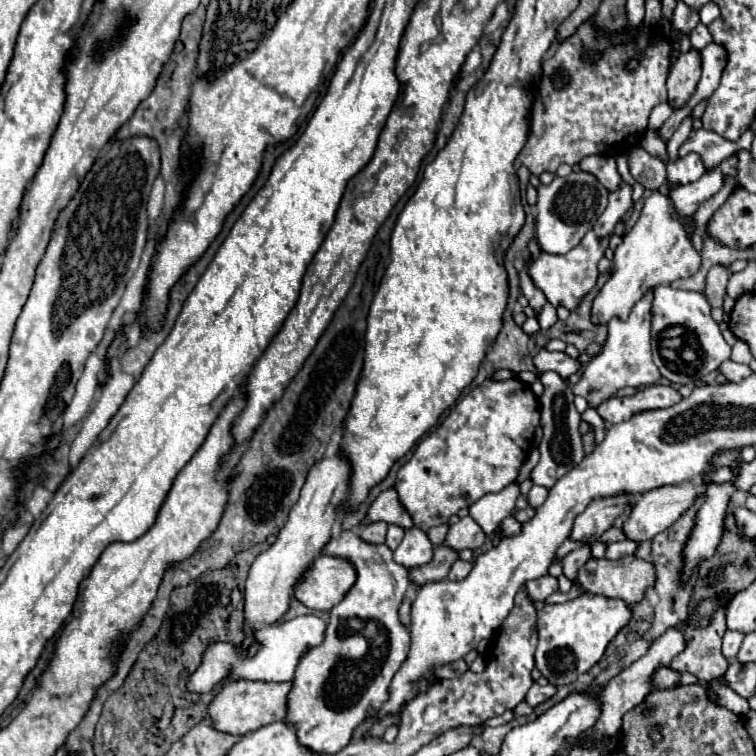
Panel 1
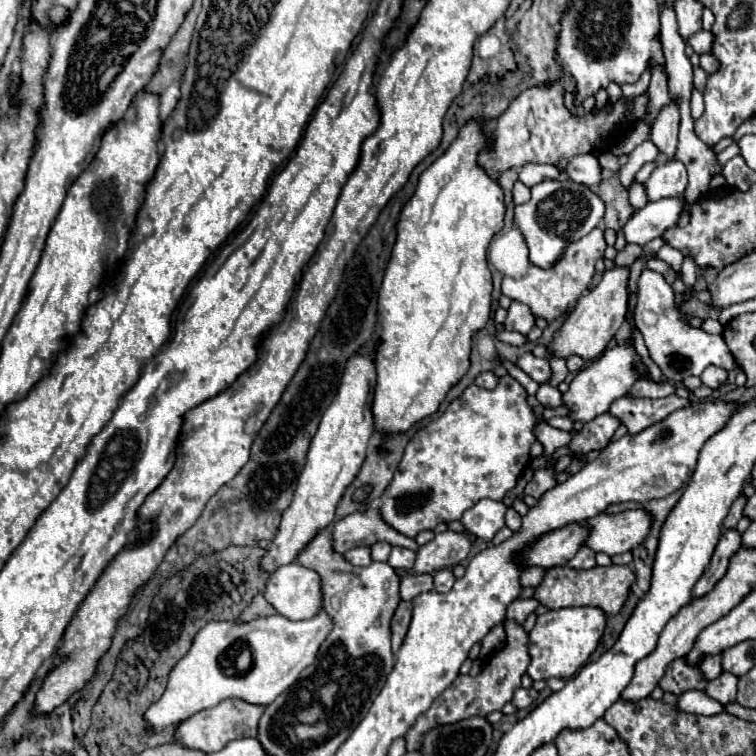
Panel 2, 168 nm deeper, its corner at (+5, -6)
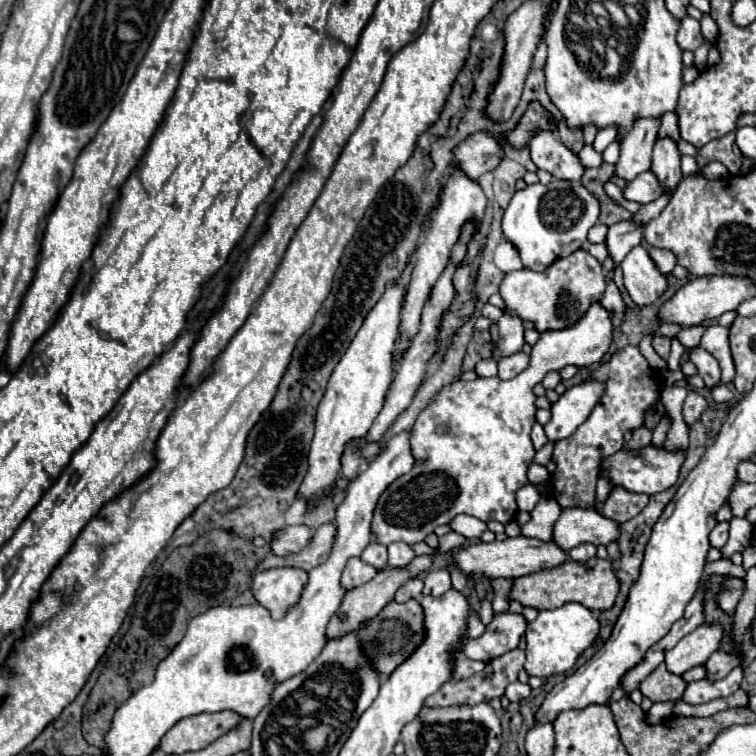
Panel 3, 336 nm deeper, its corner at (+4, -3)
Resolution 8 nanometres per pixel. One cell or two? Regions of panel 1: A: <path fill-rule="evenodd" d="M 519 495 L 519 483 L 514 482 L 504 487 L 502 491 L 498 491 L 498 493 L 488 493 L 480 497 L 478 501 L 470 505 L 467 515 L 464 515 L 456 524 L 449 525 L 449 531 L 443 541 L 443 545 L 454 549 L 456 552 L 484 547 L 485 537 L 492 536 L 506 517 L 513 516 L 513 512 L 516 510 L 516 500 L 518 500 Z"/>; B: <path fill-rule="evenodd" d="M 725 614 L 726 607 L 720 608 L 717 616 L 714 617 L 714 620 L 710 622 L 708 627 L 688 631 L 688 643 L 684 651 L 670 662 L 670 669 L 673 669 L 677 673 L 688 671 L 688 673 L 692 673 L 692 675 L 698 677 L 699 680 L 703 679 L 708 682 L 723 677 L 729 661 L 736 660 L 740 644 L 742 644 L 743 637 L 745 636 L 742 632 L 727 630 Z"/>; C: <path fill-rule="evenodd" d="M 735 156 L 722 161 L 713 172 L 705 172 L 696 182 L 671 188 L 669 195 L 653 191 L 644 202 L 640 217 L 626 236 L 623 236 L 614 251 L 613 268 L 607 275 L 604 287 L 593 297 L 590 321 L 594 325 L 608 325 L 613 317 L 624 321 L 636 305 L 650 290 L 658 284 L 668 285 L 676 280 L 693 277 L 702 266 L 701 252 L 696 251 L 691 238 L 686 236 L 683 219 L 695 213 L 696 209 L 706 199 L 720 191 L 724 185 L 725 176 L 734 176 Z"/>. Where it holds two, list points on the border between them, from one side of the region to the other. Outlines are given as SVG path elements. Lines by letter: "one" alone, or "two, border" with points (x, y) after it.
A: two, border (467, 515), (478, 525), (486, 535)
B: two, border (726, 629), (721, 638), (720, 649), (721, 654), (728, 661)
C: two, border (669, 195), (673, 212), (681, 221)

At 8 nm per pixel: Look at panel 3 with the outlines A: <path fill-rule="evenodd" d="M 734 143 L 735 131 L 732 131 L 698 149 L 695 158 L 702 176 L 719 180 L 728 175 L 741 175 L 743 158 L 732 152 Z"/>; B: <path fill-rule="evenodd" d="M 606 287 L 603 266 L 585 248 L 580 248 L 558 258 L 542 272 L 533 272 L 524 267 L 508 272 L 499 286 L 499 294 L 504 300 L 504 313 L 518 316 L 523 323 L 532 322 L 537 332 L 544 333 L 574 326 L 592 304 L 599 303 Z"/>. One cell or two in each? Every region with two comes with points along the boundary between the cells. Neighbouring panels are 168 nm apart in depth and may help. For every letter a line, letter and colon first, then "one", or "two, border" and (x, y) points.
A: two, border (700, 169), (710, 161), (717, 160), (728, 170), (729, 174)
B: one

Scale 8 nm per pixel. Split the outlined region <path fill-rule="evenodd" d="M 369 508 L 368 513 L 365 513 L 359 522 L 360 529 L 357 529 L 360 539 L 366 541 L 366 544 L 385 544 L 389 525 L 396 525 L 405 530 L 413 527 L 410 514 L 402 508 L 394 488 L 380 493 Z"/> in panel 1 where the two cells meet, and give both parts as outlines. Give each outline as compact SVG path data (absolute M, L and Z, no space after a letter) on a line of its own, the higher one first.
M394 488L380 493L369 508L368 513L365 513L359 522L360 528L365 528L365 525L377 524L377 522L383 522L388 526L396 525L405 530L413 527L410 514L402 508L398 500L398 493L395 492Z
M377 522L377 524L365 525L365 528L357 529L357 534L366 544L379 545L385 544L387 524Z

